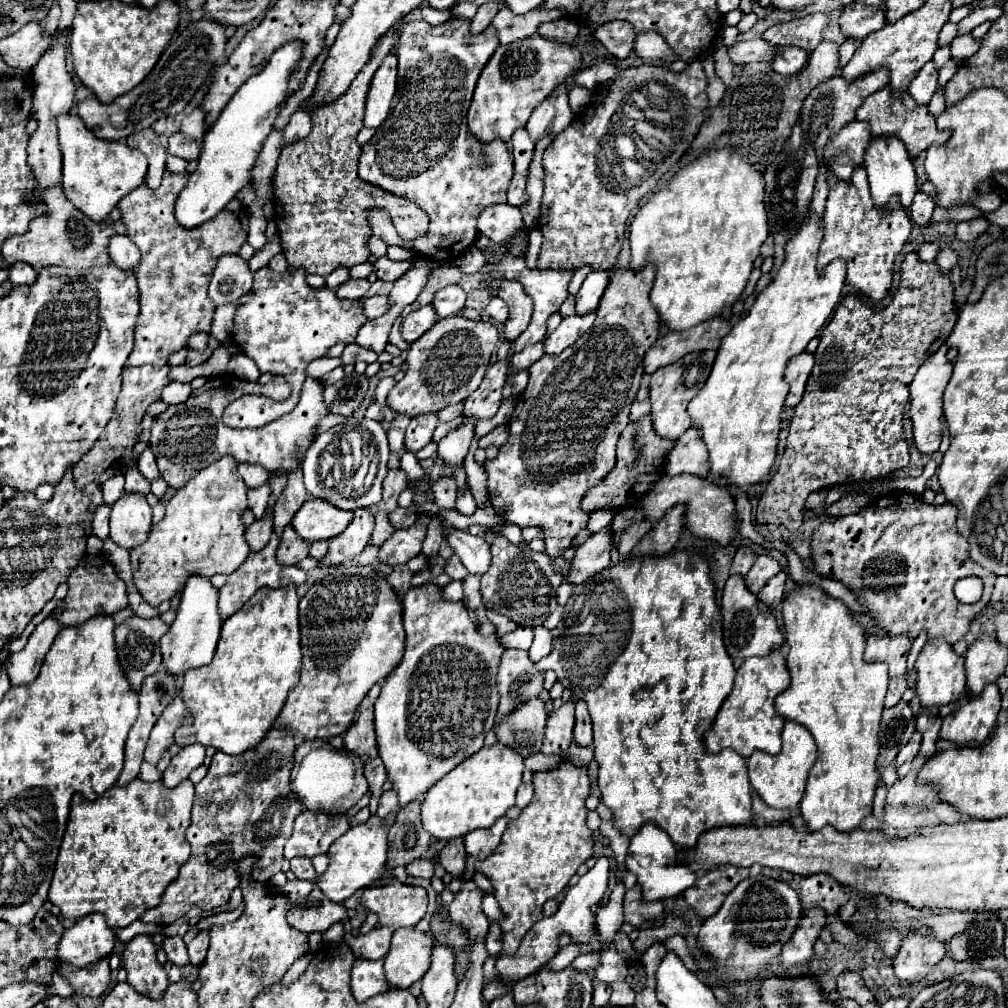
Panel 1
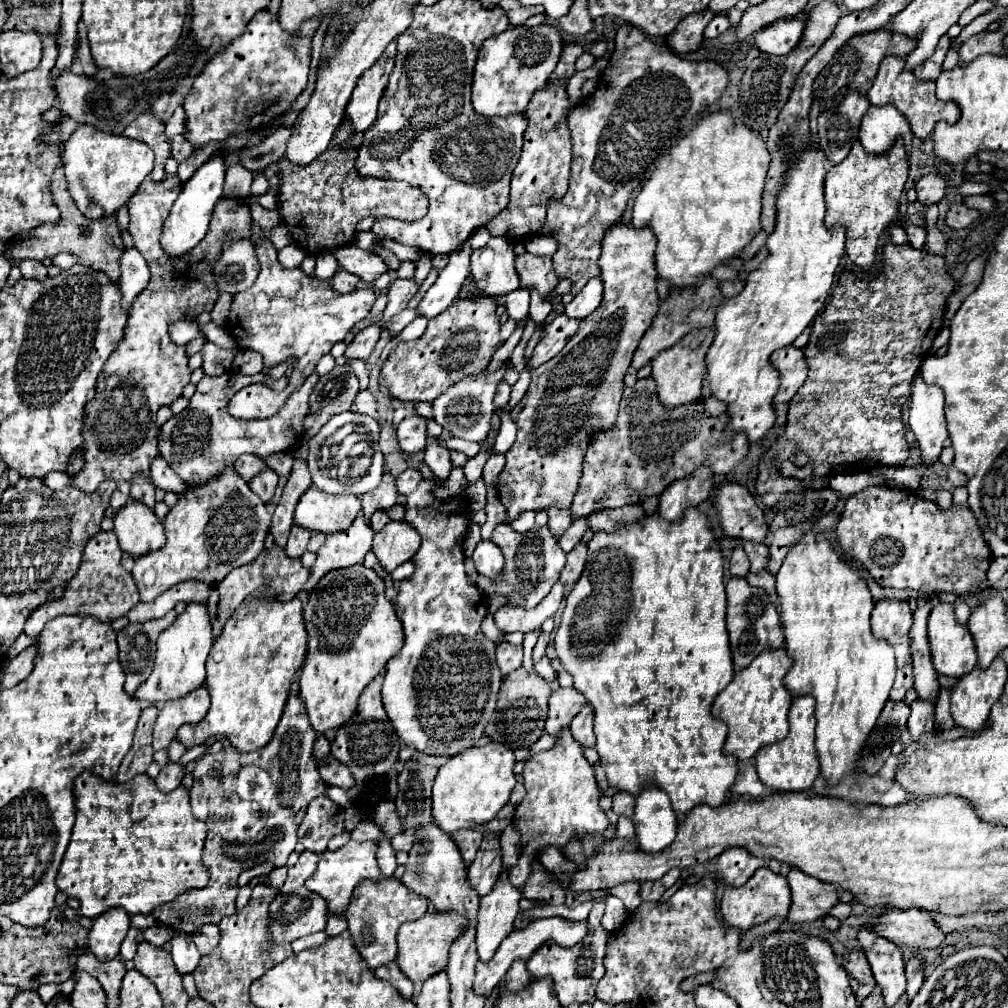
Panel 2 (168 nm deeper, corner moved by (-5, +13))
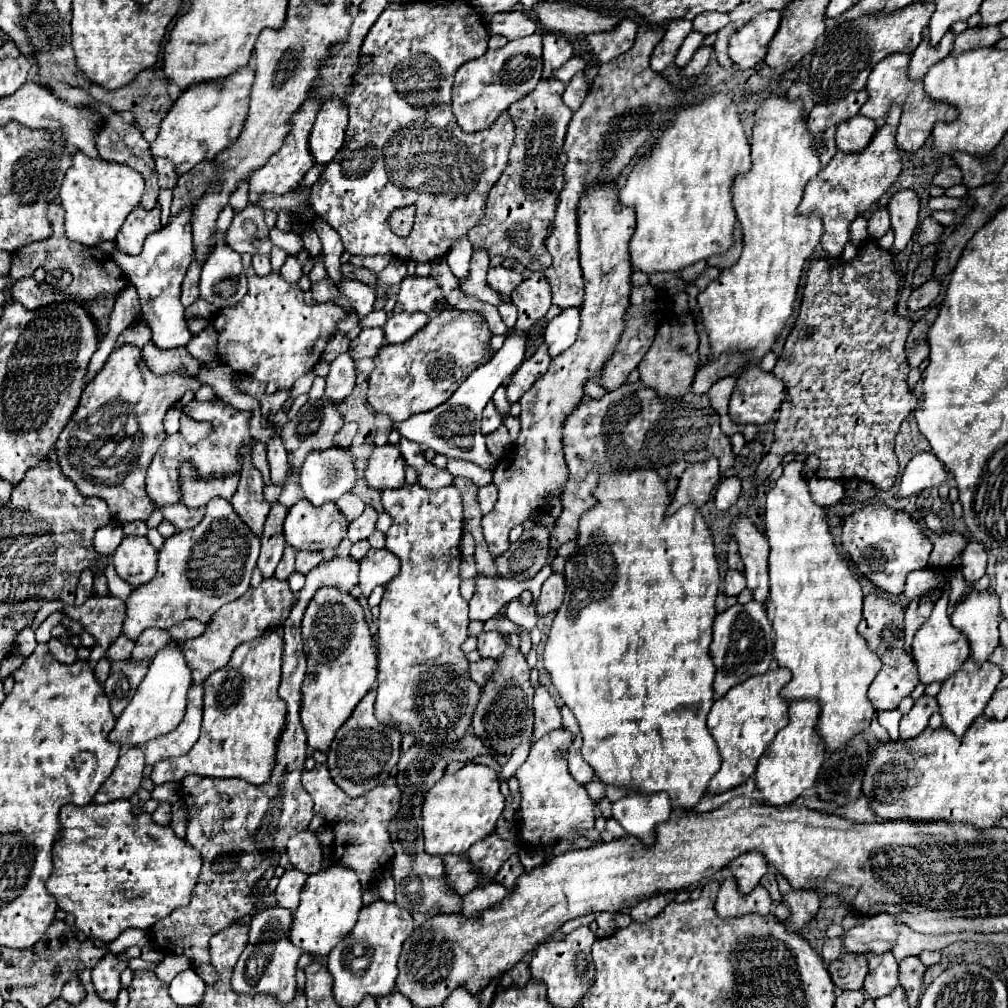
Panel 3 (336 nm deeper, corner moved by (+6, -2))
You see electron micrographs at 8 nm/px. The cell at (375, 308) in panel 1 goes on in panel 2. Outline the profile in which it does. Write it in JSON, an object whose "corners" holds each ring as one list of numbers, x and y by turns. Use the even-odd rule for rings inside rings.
{"corners":[[396,279,396,281,390,285,388,293,386,293,388,305,386,305,386,309,384,309,384,323,388,323,388,321,392,319,392,315,400,313,400,311,408,305,408,301,416,295,416,291,418,291,418,285,416,285,412,279,408,279,408,281]]}

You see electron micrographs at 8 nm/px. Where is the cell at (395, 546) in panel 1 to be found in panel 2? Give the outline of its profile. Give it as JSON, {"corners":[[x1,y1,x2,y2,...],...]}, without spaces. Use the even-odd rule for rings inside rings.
{"corners":[[390,521,380,533,374,535,372,551,376,553,380,565,394,571,400,563,408,561,420,547,420,535,408,521]]}

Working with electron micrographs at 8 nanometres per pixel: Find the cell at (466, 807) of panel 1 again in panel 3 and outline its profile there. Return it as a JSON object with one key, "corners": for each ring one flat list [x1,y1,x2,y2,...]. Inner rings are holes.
{"corners":[[465,764,455,774,445,772,445,776,427,792,423,802,423,838,425,838,425,852,431,856,445,856,445,854,467,854,467,850,489,836,495,830,495,822,499,820,505,808,505,798,499,792,499,778,495,770,483,764]]}

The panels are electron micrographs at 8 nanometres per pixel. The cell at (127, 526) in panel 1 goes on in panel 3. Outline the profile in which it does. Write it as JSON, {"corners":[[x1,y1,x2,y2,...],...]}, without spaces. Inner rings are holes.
{"corners":[[127,536,113,554,117,574,131,586,141,586,153,580,157,572,157,552,147,538]]}

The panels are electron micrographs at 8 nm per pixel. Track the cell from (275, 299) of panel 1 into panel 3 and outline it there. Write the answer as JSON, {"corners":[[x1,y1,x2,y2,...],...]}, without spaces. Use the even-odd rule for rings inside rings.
{"corners":[[243,254,243,266,245,266,245,272,249,278,249,292,245,294,245,298,241,302,237,302,235,306,221,308,219,314,215,316,213,324,217,330,217,338,219,338,217,354,219,354,221,362,231,366,235,372,249,374,251,378,255,378,259,382,277,382,279,390,289,390,299,376,313,370,313,366,321,360,321,354,323,354,329,338,335,334,335,326,345,316,345,312,331,302,313,304,313,306,305,304,301,288,297,284,285,282,277,270,273,270,267,276,257,276,251,268,249,254]]}

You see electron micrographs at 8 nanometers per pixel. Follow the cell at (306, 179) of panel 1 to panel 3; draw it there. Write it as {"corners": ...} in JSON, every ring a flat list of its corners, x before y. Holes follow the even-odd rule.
{"corners":[[399,208,399,210,395,210,391,214,391,230,397,236,407,236,411,232,411,226,413,226,413,216,415,216,413,208]]}

